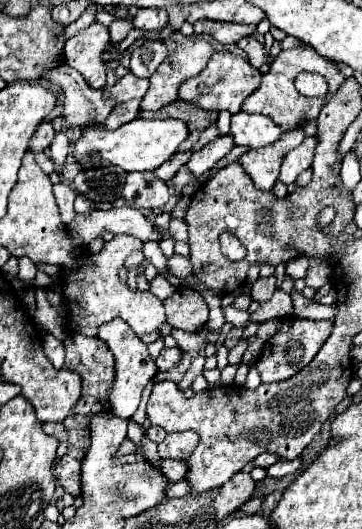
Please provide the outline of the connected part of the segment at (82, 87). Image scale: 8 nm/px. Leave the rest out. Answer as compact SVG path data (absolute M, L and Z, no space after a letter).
M69 65L53 67L41 73L41 79L59 83L63 89L63 113L71 129L81 129L91 121L105 121L115 107L113 101L103 101L103 91L91 89L81 73Z

